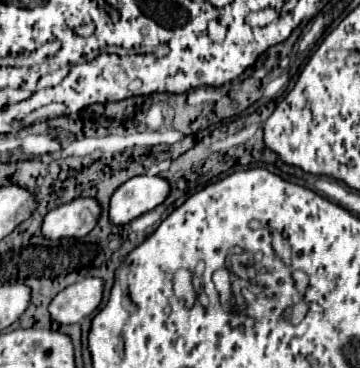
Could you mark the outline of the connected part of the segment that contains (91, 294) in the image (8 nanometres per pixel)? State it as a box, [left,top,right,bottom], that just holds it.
[50,278,104,324]

